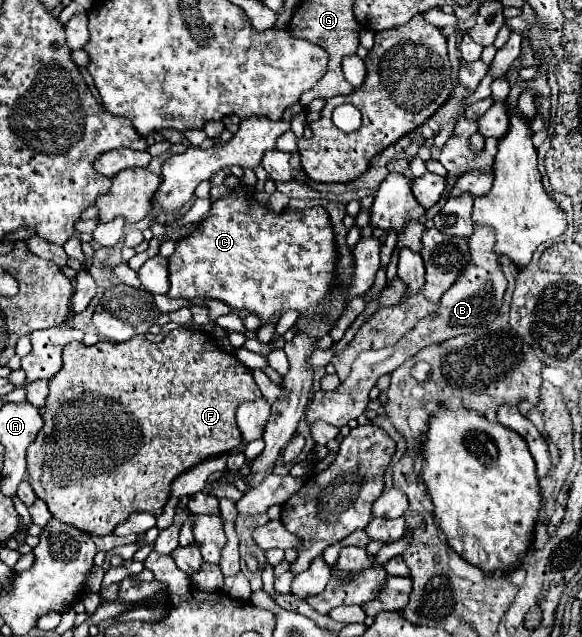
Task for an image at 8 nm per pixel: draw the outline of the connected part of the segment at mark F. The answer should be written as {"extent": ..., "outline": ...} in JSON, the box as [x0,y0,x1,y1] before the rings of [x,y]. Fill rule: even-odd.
{"extent":[28,329,262,535],"outline":[[[174,329],[168,333],[168,337],[164,337],[160,343],[152,343],[148,341],[144,335],[134,335],[130,341],[124,343],[110,343],[110,341],[98,341],[96,345],[84,345],[80,341],[76,343],[68,343],[68,347],[64,347],[62,353],[62,369],[52,377],[50,381],[50,393],[46,397],[46,405],[42,409],[42,419],[44,419],[44,427],[40,429],[40,435],[36,437],[36,441],[28,447],[28,481],[36,493],[38,499],[42,499],[50,513],[68,523],[74,525],[90,535],[110,535],[118,523],[126,521],[130,513],[136,511],[148,511],[148,513],[162,513],[170,491],[172,491],[172,483],[178,475],[182,475],[184,471],[192,469],[194,465],[224,455],[240,445],[244,445],[242,433],[236,425],[236,409],[240,403],[246,401],[258,401],[262,399],[262,393],[258,389],[258,385],[254,383],[252,371],[242,365],[234,355],[226,353],[224,349],[220,349],[216,345],[216,341],[200,331],[190,331],[190,329]]]}

